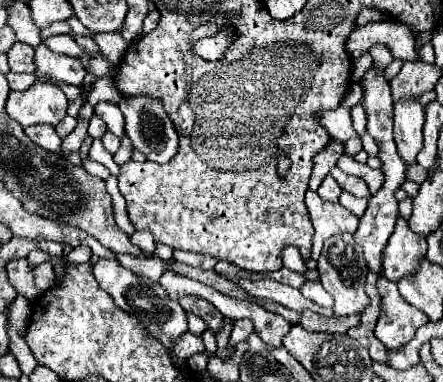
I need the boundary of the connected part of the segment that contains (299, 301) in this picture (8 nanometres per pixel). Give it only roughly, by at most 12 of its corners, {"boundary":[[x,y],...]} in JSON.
{"boundary":[[270,278],[238,280],[256,298],[266,298],[290,310],[312,310],[334,316],[332,310],[304,298],[300,290]]}

